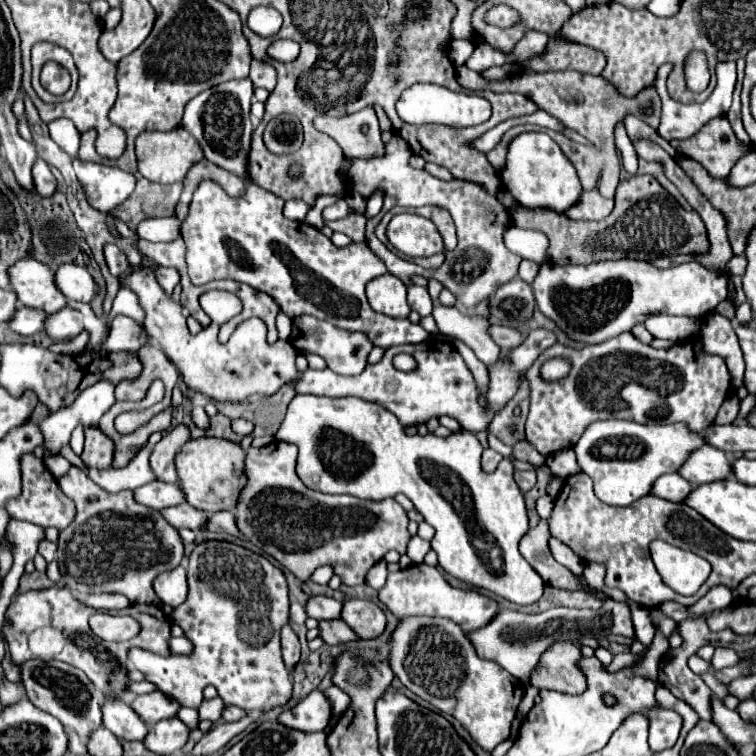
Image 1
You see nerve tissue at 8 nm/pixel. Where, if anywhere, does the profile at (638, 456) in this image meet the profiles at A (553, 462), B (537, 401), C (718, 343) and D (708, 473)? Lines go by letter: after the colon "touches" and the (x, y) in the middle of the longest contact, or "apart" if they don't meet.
A: touches (576, 460)
B: touches (638, 423)
C: apart
D: touches (689, 456)

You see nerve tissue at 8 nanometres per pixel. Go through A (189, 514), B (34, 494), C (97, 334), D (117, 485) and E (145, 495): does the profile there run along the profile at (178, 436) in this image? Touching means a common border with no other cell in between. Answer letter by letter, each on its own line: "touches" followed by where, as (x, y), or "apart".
A: apart
B: apart
C: apart
D: touches (150, 466)
E: touches (166, 483)

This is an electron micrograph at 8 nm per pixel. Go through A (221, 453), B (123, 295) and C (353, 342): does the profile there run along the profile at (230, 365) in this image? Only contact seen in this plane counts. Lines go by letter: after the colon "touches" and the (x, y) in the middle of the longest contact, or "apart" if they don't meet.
A: apart
B: touches (138, 299)
C: touches (292, 345)

